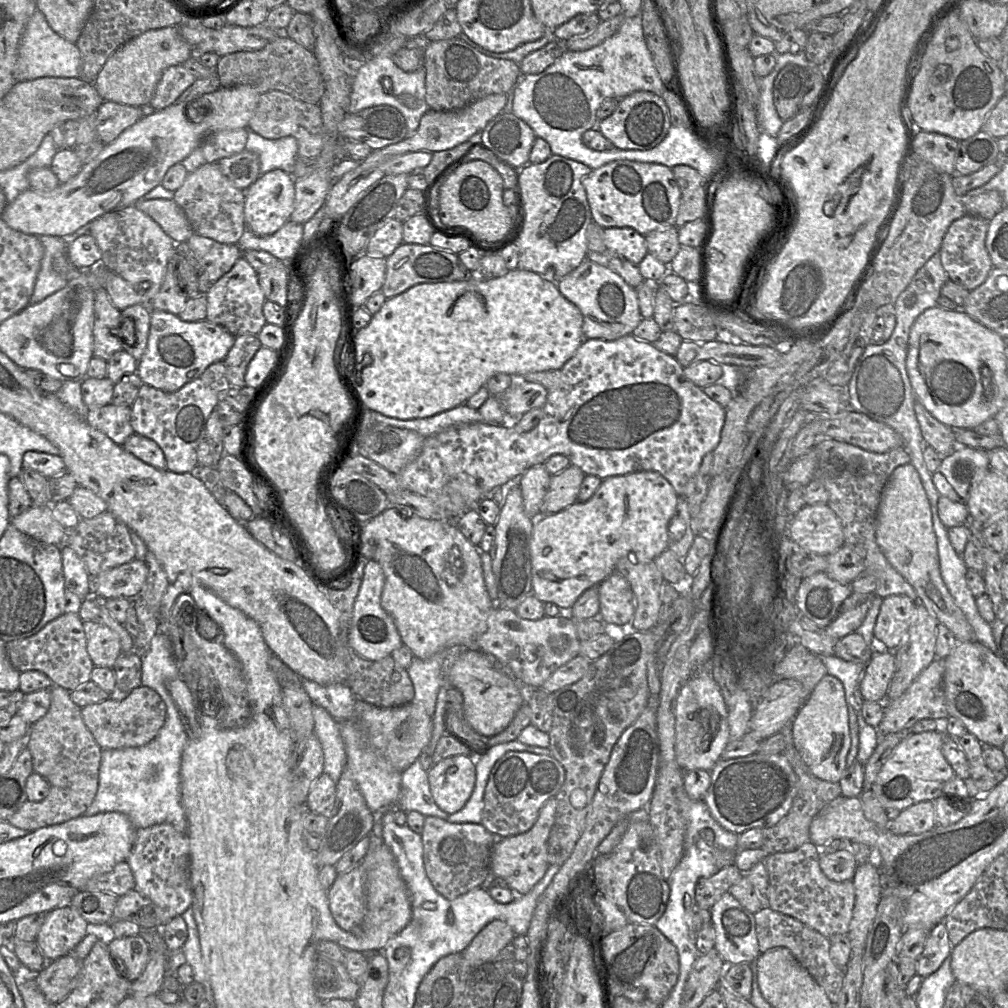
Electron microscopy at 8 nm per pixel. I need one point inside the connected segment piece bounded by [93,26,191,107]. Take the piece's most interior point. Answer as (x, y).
(130, 75)

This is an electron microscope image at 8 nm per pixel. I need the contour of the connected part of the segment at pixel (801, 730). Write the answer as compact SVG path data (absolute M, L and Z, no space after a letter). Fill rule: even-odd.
M827 673L816 684L791 722L794 745L810 772L817 778L839 782L846 768L851 746L849 712L842 682Z

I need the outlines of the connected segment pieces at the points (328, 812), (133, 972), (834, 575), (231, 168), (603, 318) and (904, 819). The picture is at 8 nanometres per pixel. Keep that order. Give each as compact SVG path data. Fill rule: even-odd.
M323 772L311 786L306 807L328 820L336 814L336 783L326 773Z
M141 934L124 938L108 938L108 949L113 958L120 959L125 966L125 977L134 982L145 970L150 949Z
M846 544L827 555L827 564L825 572L829 577L844 584L850 584L865 570L862 556Z
M247 150L217 162L221 172L233 185L246 191L261 175L259 156Z
M588 258L563 277L557 288L582 313L585 339L616 340L631 334L642 320L636 290L617 273Z
M921 801L902 811L888 811L888 829L894 834L914 835L936 826L935 811L931 801Z

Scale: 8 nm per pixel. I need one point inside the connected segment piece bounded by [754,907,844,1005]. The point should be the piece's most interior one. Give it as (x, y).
(774, 929)

